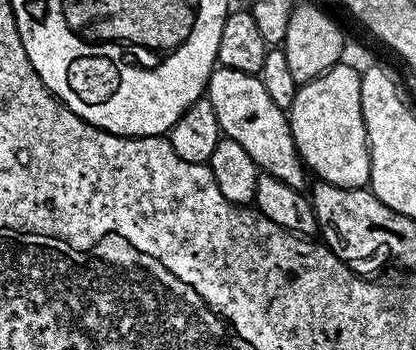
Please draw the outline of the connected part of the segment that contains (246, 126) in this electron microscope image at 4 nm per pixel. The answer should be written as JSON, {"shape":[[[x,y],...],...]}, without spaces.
{"shape":[[[220,66],[212,71],[206,97],[210,104],[214,104],[223,137],[242,144],[242,148],[250,152],[250,160],[254,160],[256,167],[263,173],[282,180],[282,184],[287,186],[303,187],[306,167],[296,152],[296,141],[287,113],[281,106],[274,104],[274,100],[270,100],[270,92],[266,92],[259,76]]]}

